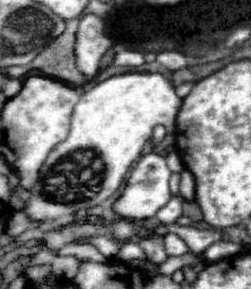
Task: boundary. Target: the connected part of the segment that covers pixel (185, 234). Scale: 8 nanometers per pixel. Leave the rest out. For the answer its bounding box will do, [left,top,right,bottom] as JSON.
[158,224,222,254]

